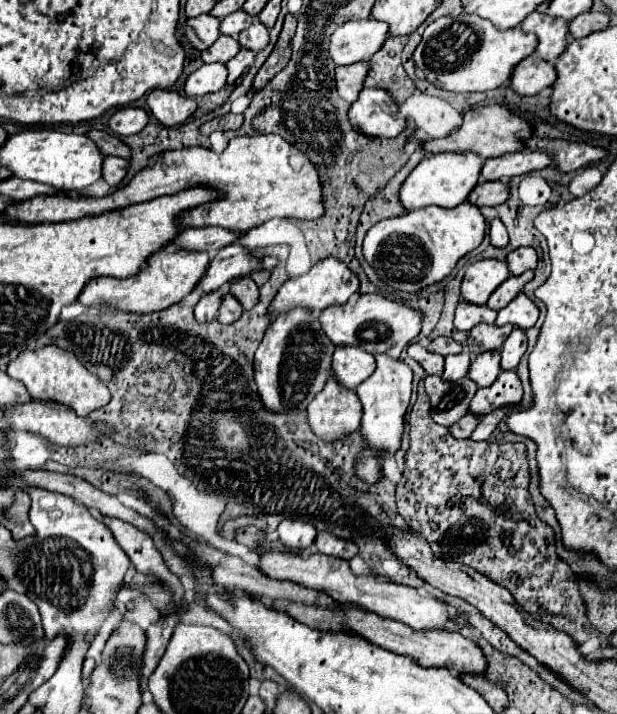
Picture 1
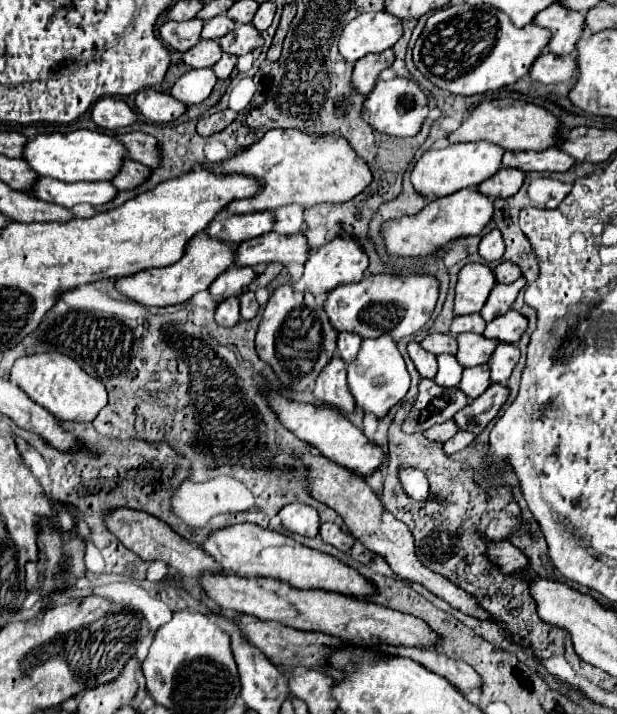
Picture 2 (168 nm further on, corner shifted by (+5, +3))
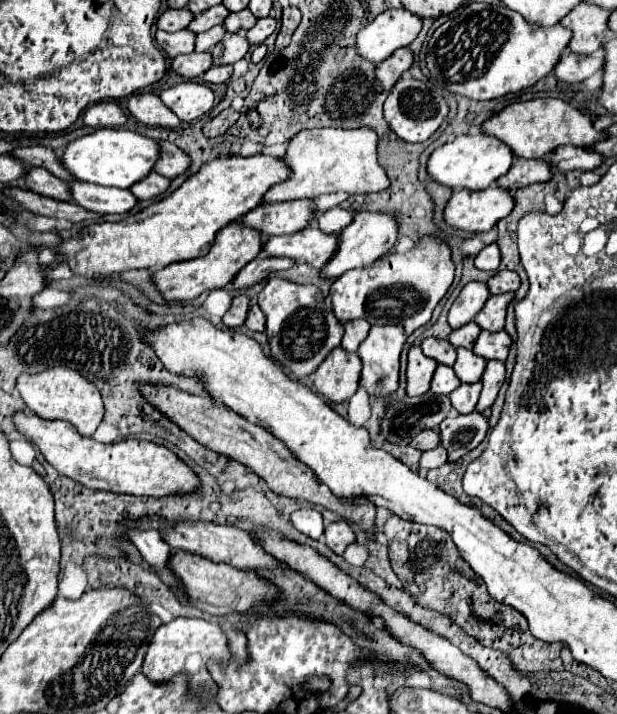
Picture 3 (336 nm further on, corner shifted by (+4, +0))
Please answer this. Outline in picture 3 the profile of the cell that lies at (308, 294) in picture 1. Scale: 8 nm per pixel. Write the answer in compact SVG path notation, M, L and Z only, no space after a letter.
M369 211L357 213L353 217L351 225L345 227L343 233L339 235L339 249L331 257L331 261L325 265L323 275L325 277L339 277L349 269L367 267L367 265L375 263L381 255L385 255L395 245L397 231L399 231L399 223L393 213L369 213Z

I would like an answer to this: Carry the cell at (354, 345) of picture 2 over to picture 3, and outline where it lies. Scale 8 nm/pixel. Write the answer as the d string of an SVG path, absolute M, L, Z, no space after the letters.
M353 319L353 323L345 323L345 335L343 335L343 343L341 347L345 351L357 351L361 341L367 337L369 333L369 323L365 323L365 319Z

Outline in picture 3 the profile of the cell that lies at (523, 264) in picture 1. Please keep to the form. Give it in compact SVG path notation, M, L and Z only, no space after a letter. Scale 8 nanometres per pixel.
M499 271L497 275L493 275L487 281L489 293L491 295L499 295L499 293L507 293L507 291L517 291L519 289L519 275L515 271Z

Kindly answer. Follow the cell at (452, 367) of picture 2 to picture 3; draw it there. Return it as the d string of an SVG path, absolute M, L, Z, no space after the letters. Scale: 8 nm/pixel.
M439 365L435 375L433 375L433 379L431 379L431 391L439 393L439 395L449 395L459 385L461 385L461 381L453 373L453 369L447 367L447 365Z

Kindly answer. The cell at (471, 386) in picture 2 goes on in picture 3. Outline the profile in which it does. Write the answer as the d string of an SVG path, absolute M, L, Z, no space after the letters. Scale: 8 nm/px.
M481 383L457 387L457 391L453 391L449 395L449 399L453 403L453 409L457 413L461 413L461 415L475 411L475 405L477 405L477 399L479 399L479 391L481 391Z

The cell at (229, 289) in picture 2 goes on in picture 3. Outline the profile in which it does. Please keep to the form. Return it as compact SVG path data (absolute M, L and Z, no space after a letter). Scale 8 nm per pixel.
M261 255L261 257L257 257L257 259L253 259L251 263L247 263L247 265L237 273L237 277L233 279L231 287L233 287L233 289L251 287L251 285L267 279L267 277L269 277L269 271L273 271L273 273L283 273L283 271L291 269L293 265L295 265L295 261L289 259L289 257L265 257L265 255Z

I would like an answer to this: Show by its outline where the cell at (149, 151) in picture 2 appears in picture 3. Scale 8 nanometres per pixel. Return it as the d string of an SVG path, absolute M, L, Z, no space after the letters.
M161 141L161 157L157 161L155 171L163 177L175 179L179 175L183 175L191 165L189 155L185 155L185 151L181 151L179 147L175 147L169 141Z

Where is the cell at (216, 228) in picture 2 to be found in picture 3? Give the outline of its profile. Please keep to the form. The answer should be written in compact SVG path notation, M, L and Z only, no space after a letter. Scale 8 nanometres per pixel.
M295 199L285 203L263 203L239 221L247 227L259 229L263 235L285 235L301 231L313 219L313 201Z

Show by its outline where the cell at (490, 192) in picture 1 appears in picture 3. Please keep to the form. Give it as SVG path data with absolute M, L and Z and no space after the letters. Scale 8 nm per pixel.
M517 159L517 163L507 171L507 175L497 179L497 185L515 191L533 183L545 183L551 177L553 169L545 159Z

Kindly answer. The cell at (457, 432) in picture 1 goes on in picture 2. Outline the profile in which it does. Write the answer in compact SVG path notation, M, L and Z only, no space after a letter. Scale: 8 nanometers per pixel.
M448 420L448 422L444 422L444 424L438 424L438 426L432 426L432 428L428 428L428 430L424 432L424 436L426 436L428 440L446 442L446 440L450 440L450 438L452 438L456 432L458 432L458 428L456 428L456 422L454 422L454 420Z

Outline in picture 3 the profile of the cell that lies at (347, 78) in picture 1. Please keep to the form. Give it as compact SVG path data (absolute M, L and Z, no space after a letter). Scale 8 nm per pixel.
M409 47L395 51L391 57L387 57L385 61L381 61L377 65L377 79L381 81L381 85L391 91L393 85L399 81L399 77L413 65L413 51Z

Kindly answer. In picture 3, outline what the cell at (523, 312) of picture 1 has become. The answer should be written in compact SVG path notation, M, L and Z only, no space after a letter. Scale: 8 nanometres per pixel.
M481 331L473 353L483 357L485 361L505 361L507 353L509 353L509 345L511 345L511 337L505 331L499 333L489 333L489 331Z

